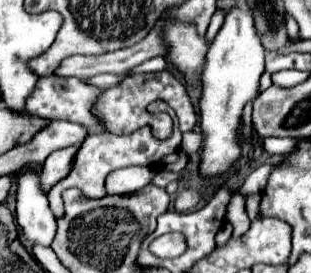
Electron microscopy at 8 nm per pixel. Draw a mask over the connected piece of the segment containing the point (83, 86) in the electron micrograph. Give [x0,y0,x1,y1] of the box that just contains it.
[27,77,103,135]

